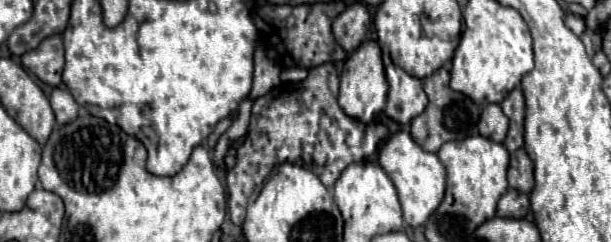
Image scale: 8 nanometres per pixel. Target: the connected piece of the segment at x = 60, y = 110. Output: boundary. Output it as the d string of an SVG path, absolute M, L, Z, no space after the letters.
M54 88L50 96L50 104L52 104L58 126L62 126L64 122L72 122L78 116L78 104L72 98L72 94L68 94L68 90Z

